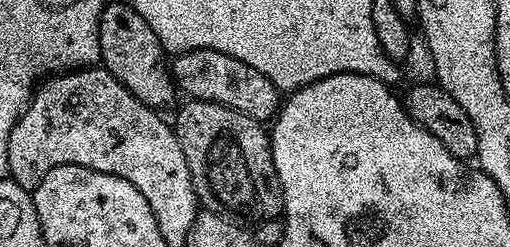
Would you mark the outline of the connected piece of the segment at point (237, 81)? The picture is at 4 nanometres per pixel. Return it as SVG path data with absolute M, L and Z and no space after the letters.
M187 50L175 58L178 59L174 66L172 62L172 77L177 89L181 93L183 90L190 94L186 96L191 99L227 106L263 124L269 123L277 115L280 109L280 91L274 87L272 80L268 80L268 76L264 76L264 72L248 68L244 60L224 56L224 52L215 50Z

